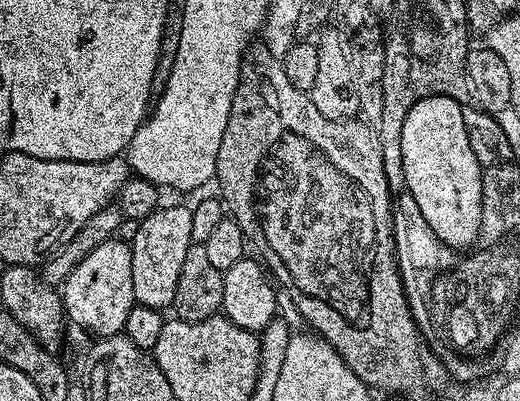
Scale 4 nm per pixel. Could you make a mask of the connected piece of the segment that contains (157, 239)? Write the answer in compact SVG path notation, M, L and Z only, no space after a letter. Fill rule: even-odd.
M166 205L153 209L143 221L136 239L129 244L132 251L132 295L144 307L166 311L174 304L176 283L192 239L193 208L186 205Z

